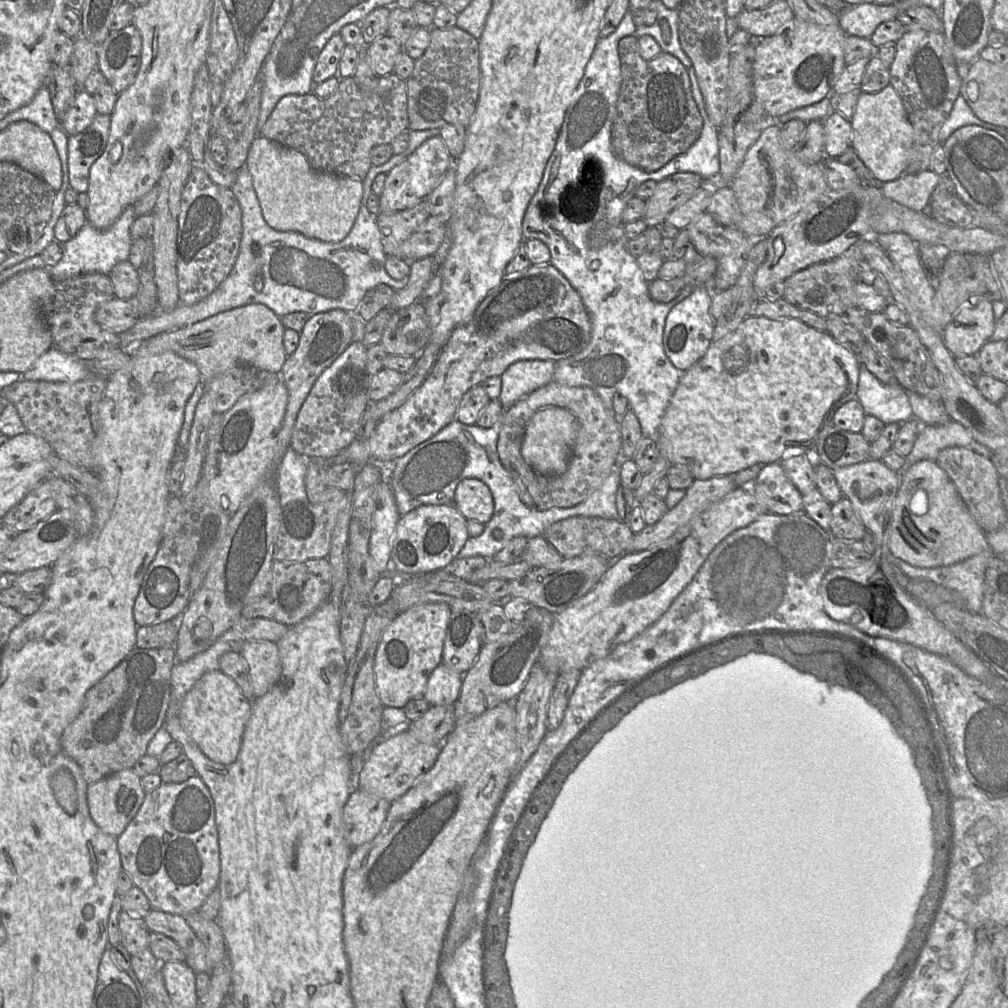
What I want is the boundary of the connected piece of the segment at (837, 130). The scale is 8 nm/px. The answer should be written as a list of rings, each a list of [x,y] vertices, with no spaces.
[[[831,111],[823,120],[823,126],[825,155],[837,158],[851,146],[851,123],[839,112]]]

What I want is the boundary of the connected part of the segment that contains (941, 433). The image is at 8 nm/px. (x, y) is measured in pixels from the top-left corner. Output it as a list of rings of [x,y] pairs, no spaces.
[[[952,419],[943,425],[922,425],[912,451],[905,457],[905,463],[898,471],[900,480],[914,463],[921,460],[936,461],[941,450],[955,446],[967,447],[990,460],[993,455],[972,437],[969,430]]]

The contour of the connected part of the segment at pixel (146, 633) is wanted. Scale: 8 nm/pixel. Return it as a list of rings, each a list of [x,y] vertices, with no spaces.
[[[176,619],[154,625],[138,626],[136,647],[145,649],[175,647],[179,623]]]

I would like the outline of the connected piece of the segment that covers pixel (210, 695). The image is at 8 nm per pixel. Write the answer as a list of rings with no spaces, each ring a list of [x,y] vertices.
[[[209,671],[193,685],[180,705],[179,721],[185,732],[211,760],[231,764],[239,754],[245,726],[251,716],[252,701],[248,700],[237,683],[222,671]]]

